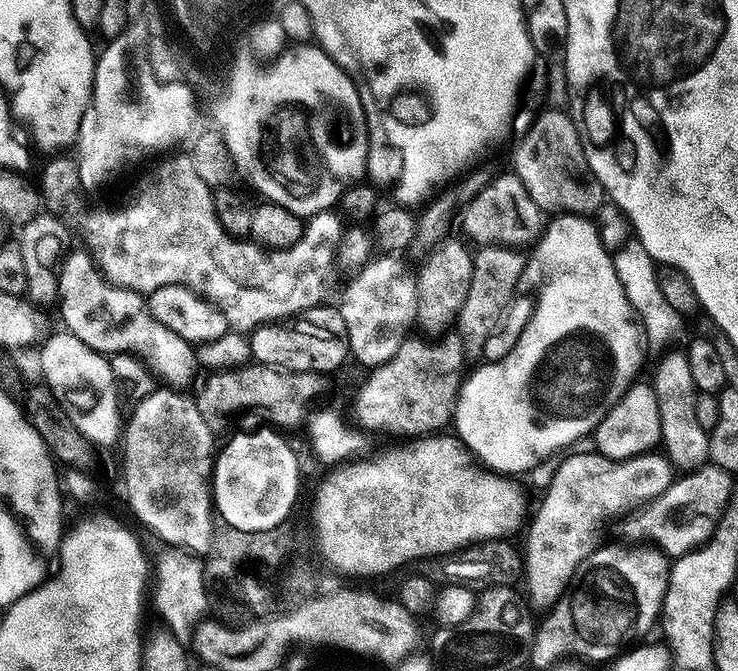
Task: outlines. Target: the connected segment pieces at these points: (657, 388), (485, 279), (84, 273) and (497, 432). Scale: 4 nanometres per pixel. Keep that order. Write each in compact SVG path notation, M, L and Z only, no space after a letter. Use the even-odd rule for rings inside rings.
M668 350L656 364L656 373L650 377L654 394L658 398L660 415L660 444L663 453L672 462L673 469L691 470L699 468L708 460L708 432L698 426L698 417L694 410L698 395L694 386L694 377L690 374L690 362L687 351Z
M489 244L481 247L472 260L472 277L466 302L460 307L459 323L464 323L462 335L465 351L469 357L476 356L484 348L484 343L496 332L520 279L524 276L525 253L519 248L506 248L503 244Z
M72 250L64 257L64 263L60 266L59 304L60 316L64 319L65 324L63 327L72 332L74 338L86 342L86 346L90 346L96 352L105 354L130 352L134 356L139 356L147 361L165 385L178 389L183 389L184 383L194 379L196 372L198 373L195 347L178 334L174 334L174 330L162 326L162 322L148 308L147 299L141 293L113 284L98 267L98 261L91 251L76 252L76 250Z
M553 215L547 221L544 231L540 233L540 238L536 241L531 252L533 258L540 263L541 274L545 276L544 285L540 288L540 301L536 304L536 313L533 314L532 321L525 326L524 333L516 340L516 345L501 360L492 360L485 368L476 368L473 372L471 369L465 375L460 386L460 393L456 396L455 435L467 451L477 461L480 459L485 464L483 467L492 474L512 474L508 472L528 474L537 464L543 463L549 457L555 457L559 448L568 448L575 440L580 440L583 436L591 437L602 422L602 418L606 418L606 414L618 402L618 398L622 398L622 394L626 394L628 387L639 377L636 375L640 372L640 359L643 358L645 352L642 347L641 325L627 300L622 283L618 280L618 274L615 273L613 253L603 248L597 225L589 217ZM580 296L589 296L592 301L587 304L586 301L580 300Z

